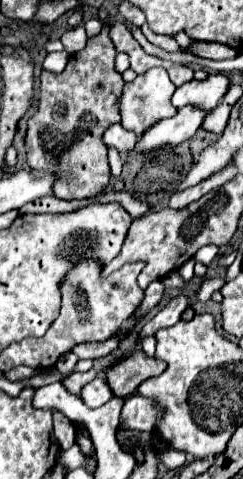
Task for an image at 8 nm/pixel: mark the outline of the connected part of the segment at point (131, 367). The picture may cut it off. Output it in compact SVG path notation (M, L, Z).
M135 350L131 356L121 360L113 368L109 368L107 382L109 382L115 396L127 398L127 396L137 392L137 386L143 380L147 380L151 376L157 376L163 370L165 370L163 362L145 356L141 350Z

